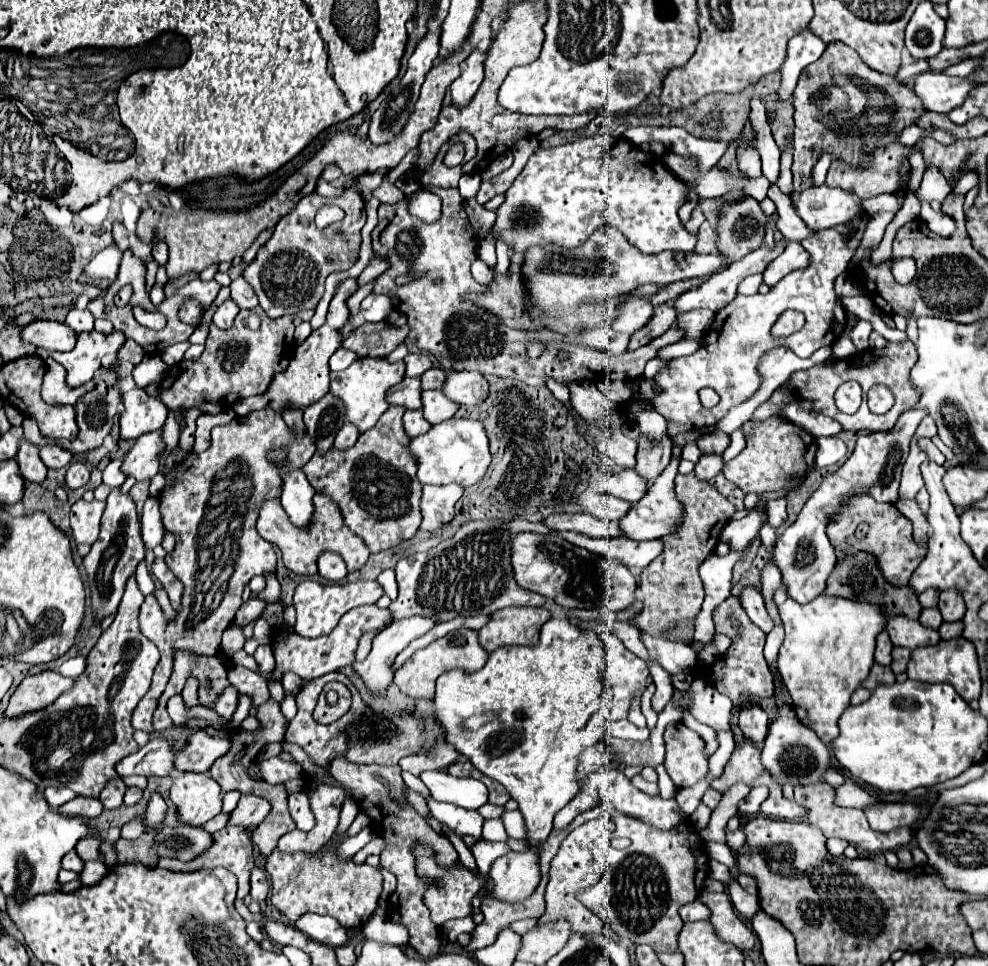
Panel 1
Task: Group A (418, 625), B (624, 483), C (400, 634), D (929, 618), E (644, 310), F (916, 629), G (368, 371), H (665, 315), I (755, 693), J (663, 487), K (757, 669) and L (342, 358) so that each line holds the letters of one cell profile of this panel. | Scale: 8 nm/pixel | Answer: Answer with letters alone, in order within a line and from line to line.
A C
B
D
E
F
G
H
I K
J
L

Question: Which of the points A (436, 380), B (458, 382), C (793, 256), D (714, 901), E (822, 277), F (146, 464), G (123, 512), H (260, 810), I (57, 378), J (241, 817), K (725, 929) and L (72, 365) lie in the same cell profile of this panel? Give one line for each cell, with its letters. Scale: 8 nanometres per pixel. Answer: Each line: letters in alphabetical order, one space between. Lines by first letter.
A
B
C
D K
E
F
G
H J
I
L

